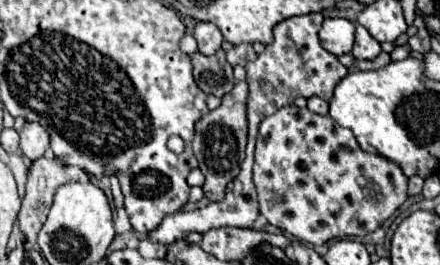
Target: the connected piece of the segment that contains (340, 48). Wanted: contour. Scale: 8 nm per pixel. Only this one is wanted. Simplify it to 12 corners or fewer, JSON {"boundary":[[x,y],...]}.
{"boundary":[[328,18],[320,28],[322,46],[334,56],[350,54],[354,24]]}

